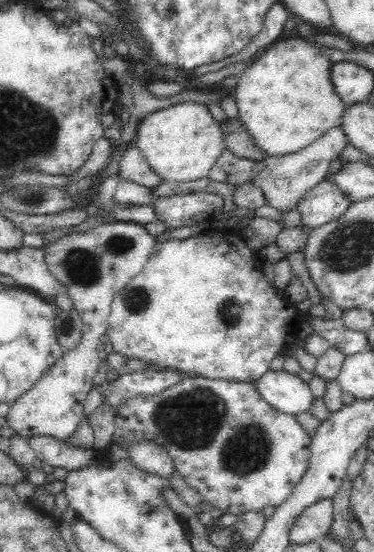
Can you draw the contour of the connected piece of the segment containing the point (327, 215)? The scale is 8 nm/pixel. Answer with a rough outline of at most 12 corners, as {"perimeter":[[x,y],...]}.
{"perimeter":[[329,179],[296,206],[303,227],[340,218],[352,203]]}

